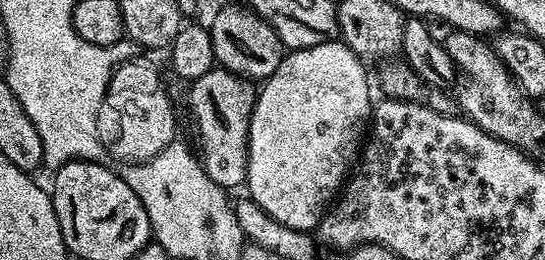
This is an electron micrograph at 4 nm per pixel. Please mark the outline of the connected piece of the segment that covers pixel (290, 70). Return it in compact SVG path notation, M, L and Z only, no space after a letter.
M332 39L325 43L310 45L304 49L292 49L281 59L277 71L273 71L271 77L262 82L258 90L253 115L249 123L249 135L247 136L247 179L245 182L246 192L256 203L262 207L277 223L285 227L295 228L299 232L311 233L318 230L319 222L322 221L324 213L329 206L338 198L357 158L361 153L361 146L365 141L365 134L369 129L369 122L373 117L373 100L371 101L371 85L367 82L367 69L362 57L358 57L349 46L343 44L342 40Z

